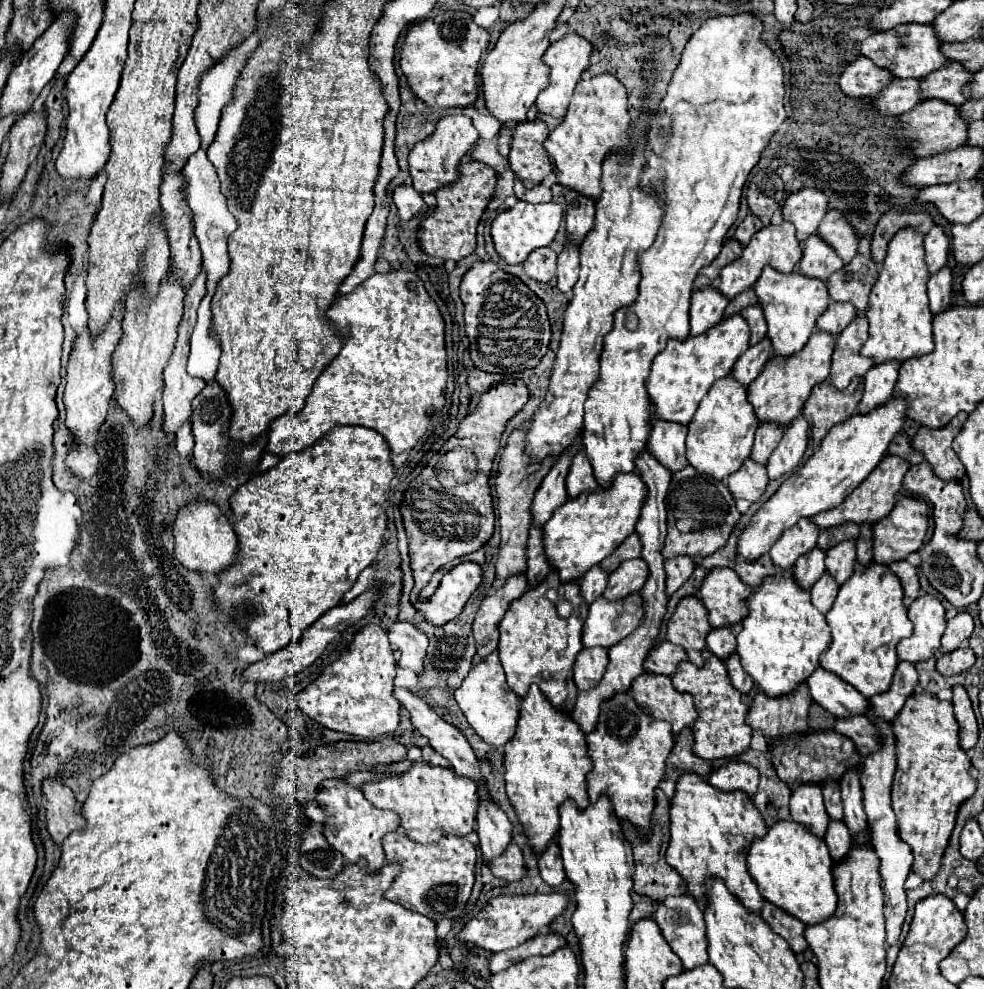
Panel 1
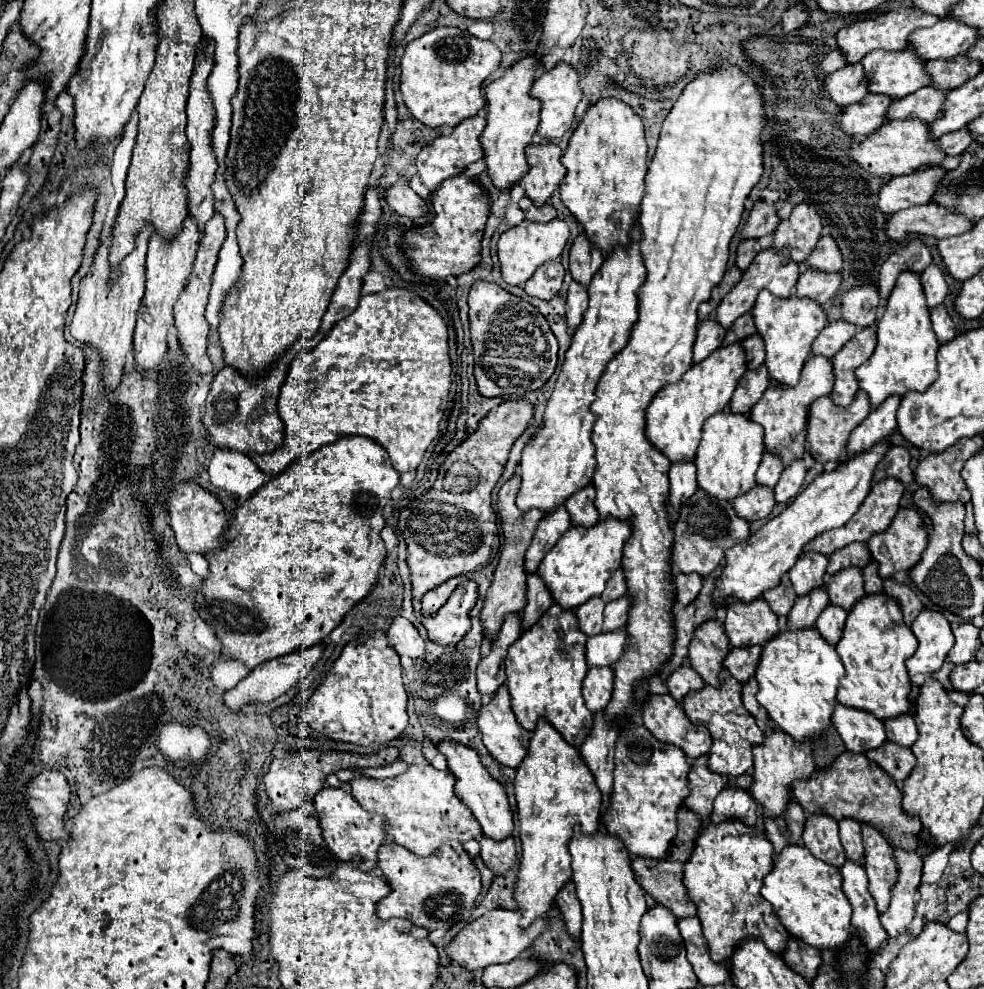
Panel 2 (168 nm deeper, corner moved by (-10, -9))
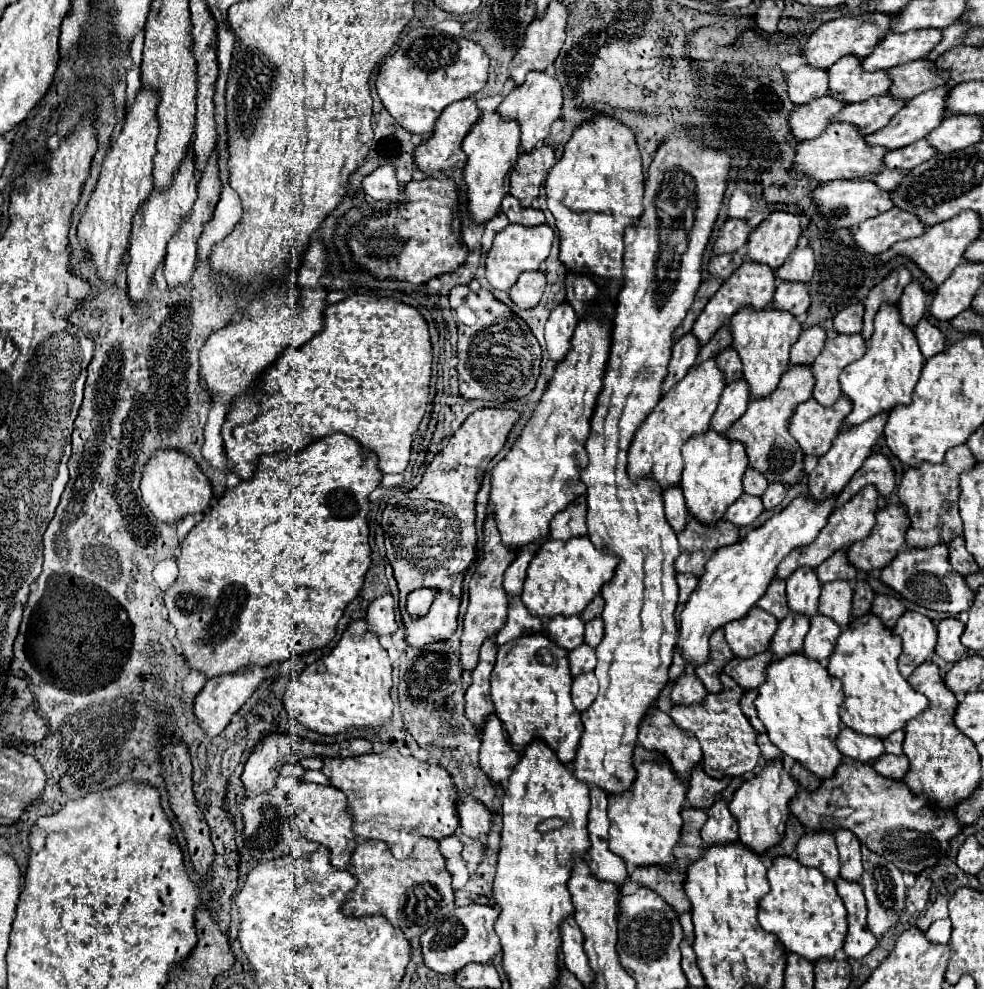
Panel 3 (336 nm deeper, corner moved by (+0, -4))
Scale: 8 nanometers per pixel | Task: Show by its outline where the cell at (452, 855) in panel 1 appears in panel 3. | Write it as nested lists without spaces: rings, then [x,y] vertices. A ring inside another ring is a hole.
[[[423,838],[417,842],[409,858],[395,860],[389,846],[381,840],[365,840],[357,844],[351,858],[353,874],[359,880],[349,892],[343,912],[347,916],[379,914],[397,928],[427,926],[435,920],[437,910],[453,902],[451,874],[445,870],[445,858],[439,852],[439,842]]]

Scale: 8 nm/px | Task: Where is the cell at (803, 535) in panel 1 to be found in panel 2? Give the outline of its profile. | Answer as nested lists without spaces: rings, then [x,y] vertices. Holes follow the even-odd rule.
[[[801,553],[799,559],[795,561],[795,567],[787,573],[793,589],[797,595],[807,595],[811,589],[819,587],[825,579],[825,567],[827,567],[827,557],[819,553]]]

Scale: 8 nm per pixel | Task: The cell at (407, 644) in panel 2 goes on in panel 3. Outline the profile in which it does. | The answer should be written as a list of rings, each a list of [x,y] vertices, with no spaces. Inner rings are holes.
[[[383,594],[369,604],[369,608],[367,608],[367,628],[377,636],[393,634],[397,630],[391,594]]]

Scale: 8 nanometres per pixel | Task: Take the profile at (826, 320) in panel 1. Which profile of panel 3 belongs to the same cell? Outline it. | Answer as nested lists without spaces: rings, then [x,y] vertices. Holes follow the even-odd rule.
[[[813,326],[801,332],[799,340],[793,344],[791,350],[791,364],[801,364],[801,366],[811,366],[813,360],[819,356],[825,344],[825,330],[821,326]]]

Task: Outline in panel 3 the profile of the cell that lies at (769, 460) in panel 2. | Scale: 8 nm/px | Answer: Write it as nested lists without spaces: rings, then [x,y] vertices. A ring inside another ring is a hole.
[[[747,468],[745,476],[743,476],[743,492],[751,494],[751,496],[763,496],[763,492],[767,490],[769,482],[765,482],[763,474],[759,474],[753,468]]]

